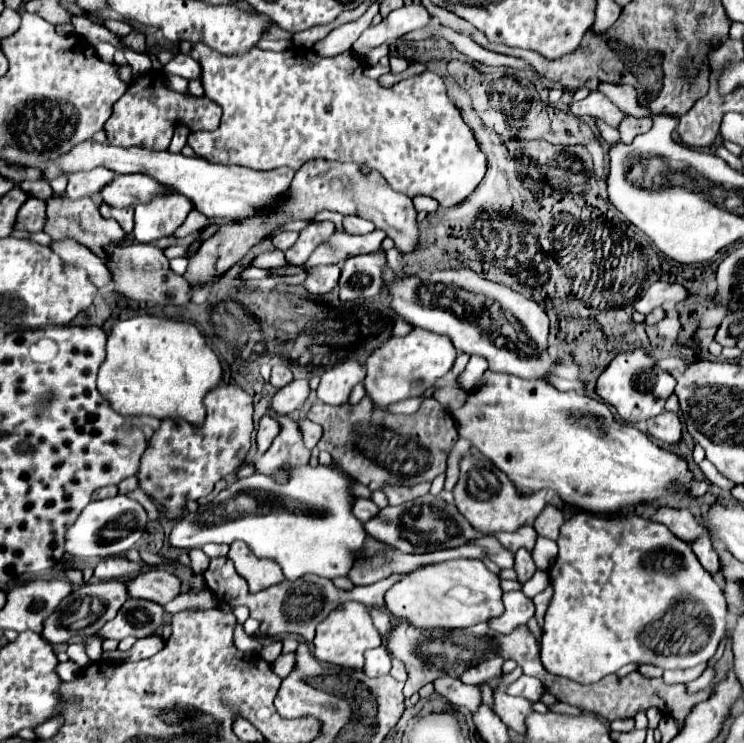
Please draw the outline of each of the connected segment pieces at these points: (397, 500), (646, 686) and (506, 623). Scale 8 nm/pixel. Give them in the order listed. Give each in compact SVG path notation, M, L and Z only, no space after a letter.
M429 481L411 485L411 487L407 487L407 485L383 485L383 493L387 495L389 505L401 505L401 503L413 501L413 499L417 499L421 495L427 495L429 487L431 487Z
M547 671L537 673L535 677L541 677L541 681L545 681L545 687L549 693L553 693L559 701L575 705L587 713L595 713L601 715L607 721L613 719L623 719L623 717L633 717L639 709L649 709L649 707L657 707L663 713L669 713L677 725L683 725L683 719L687 717L687 713L693 709L693 705L697 705L699 701L707 699L711 693L711 687L707 687L705 691L699 691L695 695L687 695L685 693L685 685L665 685L663 679L647 679L643 677L639 671L633 671L625 677L617 677L617 675L607 675L603 677L599 683L593 685L581 685L577 681L569 681L563 677L555 677Z
M523 591L503 593L503 603L505 603L505 613L489 621L491 629L495 629L497 633L511 633L517 625L527 625L527 621L535 617L533 599L527 597Z

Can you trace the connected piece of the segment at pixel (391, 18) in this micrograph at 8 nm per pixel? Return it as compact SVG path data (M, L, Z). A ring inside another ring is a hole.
M409 5L391 11L379 25L371 25L363 31L363 35L355 41L353 49L359 55L365 55L371 47L377 47L381 43L393 41L399 35L425 27L429 19L429 13L423 9L423 5Z

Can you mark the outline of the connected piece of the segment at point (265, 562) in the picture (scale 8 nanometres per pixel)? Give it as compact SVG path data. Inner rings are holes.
M241 541L231 543L229 559L235 563L237 573L241 573L241 577L247 579L253 593L283 581L283 571L277 565L277 561L255 557L253 551Z

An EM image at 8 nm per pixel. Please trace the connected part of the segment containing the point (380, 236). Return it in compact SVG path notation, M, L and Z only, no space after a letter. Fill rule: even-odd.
M375 229L369 235L349 235L349 233L335 233L325 245L321 245L311 261L309 267L315 265L329 265L329 263L339 263L345 261L347 257L353 255L365 255L365 253L373 253L381 247L381 241L385 239L385 231Z

